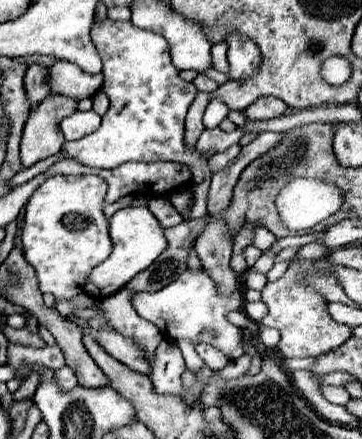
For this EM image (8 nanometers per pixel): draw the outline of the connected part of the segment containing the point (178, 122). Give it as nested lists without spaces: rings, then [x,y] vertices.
[[[110,18],[94,22],[90,36],[104,62],[102,90],[110,98],[110,108],[96,132],[64,144],[64,158],[74,158],[90,168],[116,168],[130,160],[172,160],[185,164],[193,176],[191,188],[195,199],[190,218],[205,216],[212,173],[207,159],[184,146],[184,118],[198,90],[192,82],[184,82],[178,76],[178,68],[170,62],[168,42],[160,34],[138,30],[130,22],[112,22]]]

